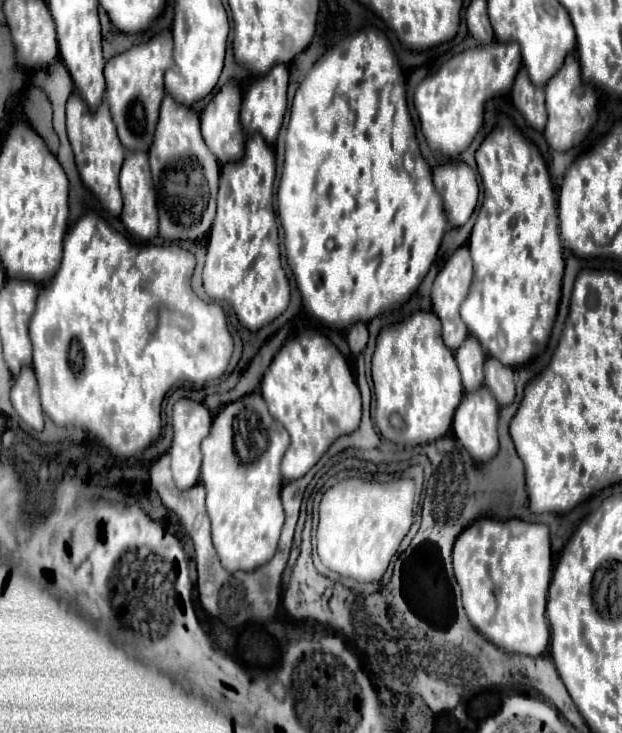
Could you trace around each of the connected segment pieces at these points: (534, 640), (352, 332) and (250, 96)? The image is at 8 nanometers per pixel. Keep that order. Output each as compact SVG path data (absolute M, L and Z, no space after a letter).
M478 518L454 542L452 558L454 558L456 583L462 588L462 604L466 608L472 626L482 636L486 636L486 640L508 652L526 656L544 654L550 642L550 626L546 618L546 594L552 578L552 552L550 552L548 526L524 522L518 518L510 518L504 522L494 518Z
M358 322L358 324L350 326L348 332L346 332L346 338L348 338L348 344L350 344L352 354L360 354L366 348L366 342L368 342L366 322Z
M276 64L270 72L258 76L242 102L240 120L246 134L258 132L268 144L276 142L278 130L286 114L286 90L288 90L288 66Z

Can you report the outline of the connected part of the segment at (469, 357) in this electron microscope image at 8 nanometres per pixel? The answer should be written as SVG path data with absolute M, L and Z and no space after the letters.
M468 336L462 346L454 352L460 374L462 374L462 384L466 392L472 392L474 388L480 388L484 382L484 362L486 354L478 340L474 336Z

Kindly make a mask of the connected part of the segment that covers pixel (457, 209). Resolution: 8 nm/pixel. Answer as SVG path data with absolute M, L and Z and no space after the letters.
M446 162L434 168L434 186L444 200L444 210L452 226L462 226L472 216L478 202L478 182L466 162Z

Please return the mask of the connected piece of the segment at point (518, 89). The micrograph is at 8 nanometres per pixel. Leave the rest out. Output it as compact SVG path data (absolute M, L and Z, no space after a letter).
M522 66L516 74L512 88L512 102L522 112L526 122L540 130L546 124L546 106L544 106L544 86L534 86L528 78L526 68Z

